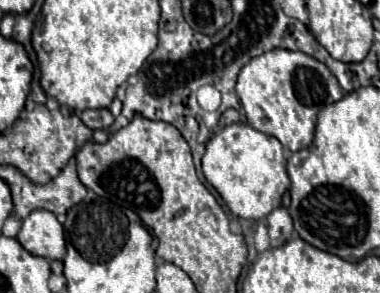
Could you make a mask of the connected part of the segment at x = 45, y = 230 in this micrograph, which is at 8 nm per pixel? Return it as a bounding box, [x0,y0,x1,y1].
[17,210,65,260]

